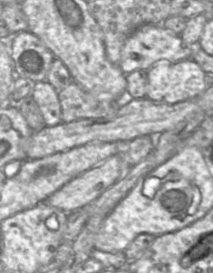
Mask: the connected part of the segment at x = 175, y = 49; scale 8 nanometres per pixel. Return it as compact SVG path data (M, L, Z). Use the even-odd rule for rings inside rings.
M145 24L136 29L124 42L118 63L127 75L135 70L148 70L157 61L178 62L192 58L193 47L167 30L162 24Z

